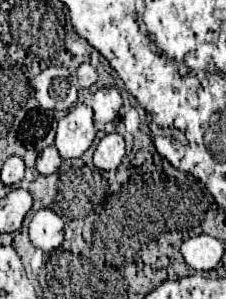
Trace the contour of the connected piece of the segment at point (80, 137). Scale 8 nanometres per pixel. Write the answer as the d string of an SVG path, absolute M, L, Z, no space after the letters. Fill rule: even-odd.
M78 104L70 108L70 112L58 120L58 132L54 146L58 148L60 156L66 158L80 158L94 142L96 128L94 128L94 110L86 104Z

